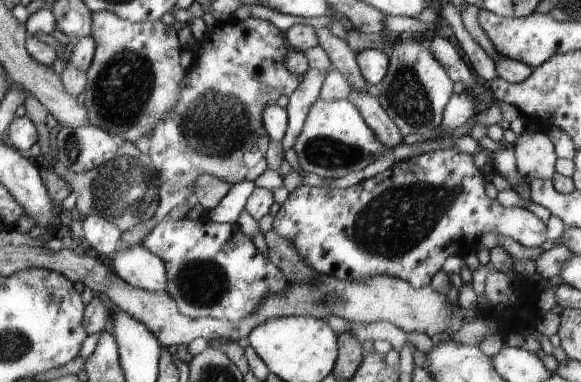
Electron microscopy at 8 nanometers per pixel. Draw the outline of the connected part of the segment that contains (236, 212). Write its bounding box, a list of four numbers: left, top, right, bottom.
[207,181,255,224]

